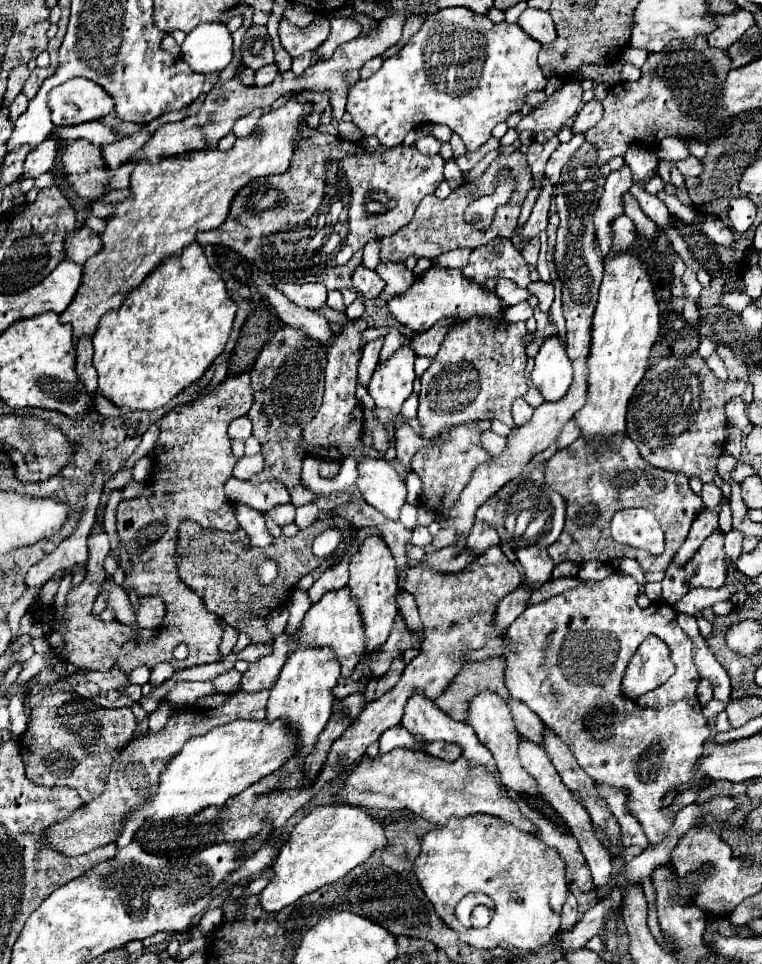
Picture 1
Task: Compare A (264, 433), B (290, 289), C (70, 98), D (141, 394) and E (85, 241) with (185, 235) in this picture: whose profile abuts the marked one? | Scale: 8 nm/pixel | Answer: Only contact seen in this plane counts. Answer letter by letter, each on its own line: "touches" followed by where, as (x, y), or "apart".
A: apart
B: apart
C: apart
D: touches (140, 284)
E: touches (98, 251)

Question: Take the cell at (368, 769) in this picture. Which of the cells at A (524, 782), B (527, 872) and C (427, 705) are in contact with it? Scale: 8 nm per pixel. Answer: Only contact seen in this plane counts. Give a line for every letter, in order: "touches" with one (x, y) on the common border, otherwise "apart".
A: touches (502, 782)
B: touches (492, 816)
C: touches (477, 766)

